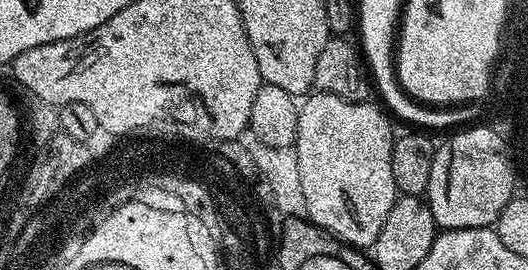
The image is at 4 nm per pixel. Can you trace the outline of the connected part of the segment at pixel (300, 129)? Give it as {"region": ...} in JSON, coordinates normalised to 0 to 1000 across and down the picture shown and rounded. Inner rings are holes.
{"region":[[[597,337],[570,374],[553,537],[568,615],[576,748],[583,748],[580,800],[600,844],[629,863],[638,889],[688,926],[706,922],[720,852],[727,852],[727,822],[735,822],[746,744],[758,722],[742,659],[742,541],[750,489],[739,478],[741,433],[718,400],[708,378],[653,370],[636,348]]]}

